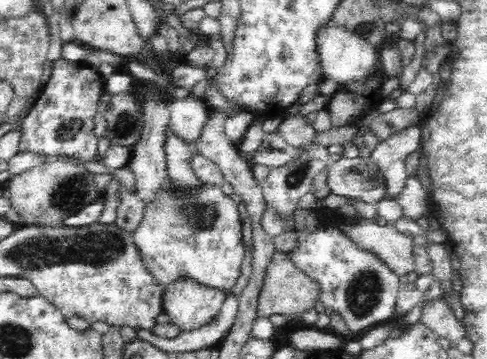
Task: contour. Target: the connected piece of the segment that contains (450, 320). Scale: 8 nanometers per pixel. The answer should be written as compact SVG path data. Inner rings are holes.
M440 299L433 301L433 303L427 303L423 307L420 320L427 324L437 337L445 337L450 342L457 342L466 337L464 323L455 317L451 308Z

